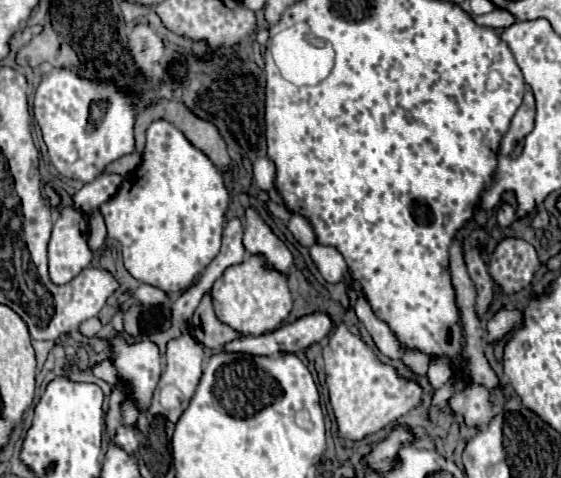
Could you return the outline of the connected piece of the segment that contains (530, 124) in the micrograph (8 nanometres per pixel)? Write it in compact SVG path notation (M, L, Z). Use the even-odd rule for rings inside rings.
M528 90L524 94L522 106L518 108L516 116L512 118L510 130L504 134L504 138L500 142L500 154L508 156L514 150L514 146L532 132L532 128L534 128L534 94Z

